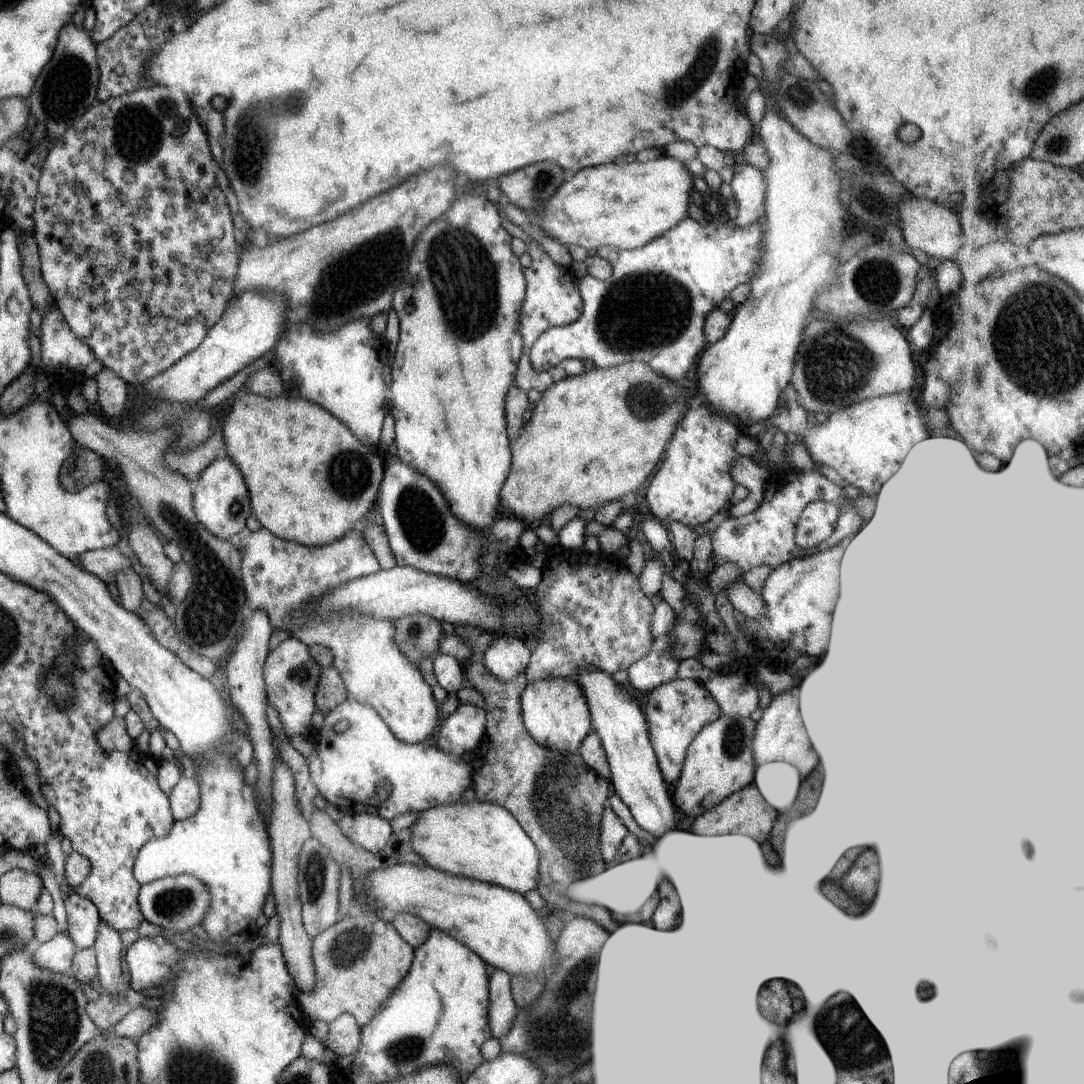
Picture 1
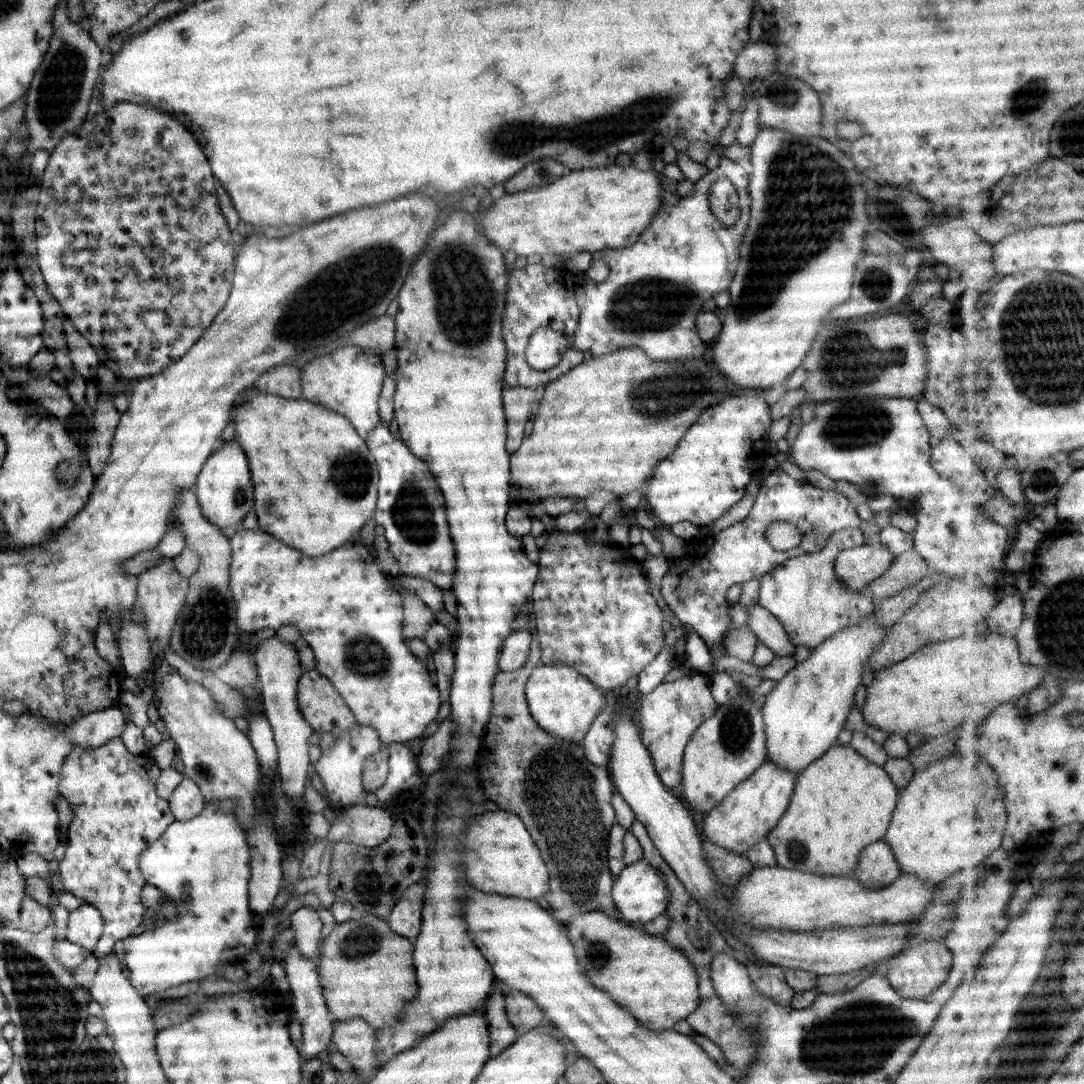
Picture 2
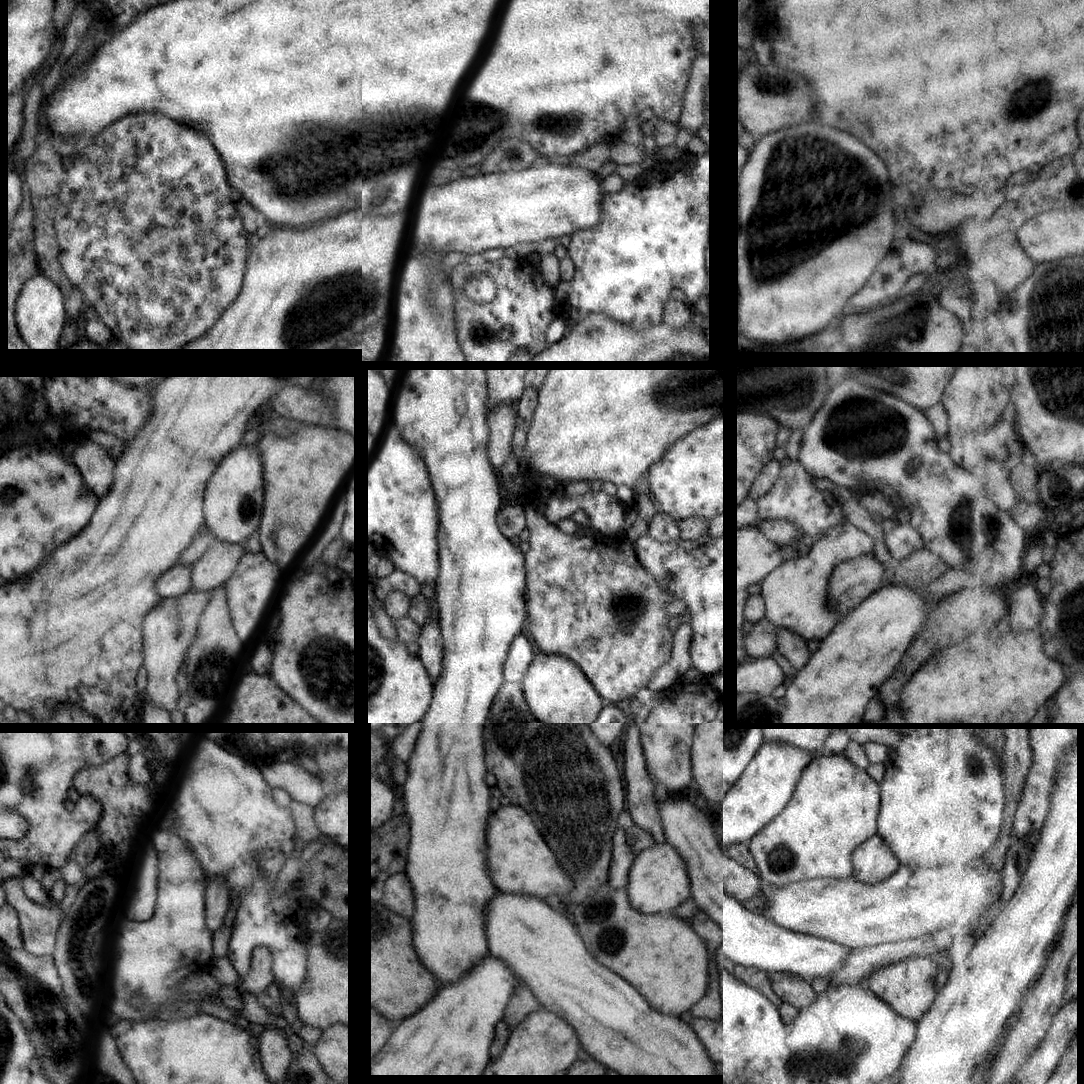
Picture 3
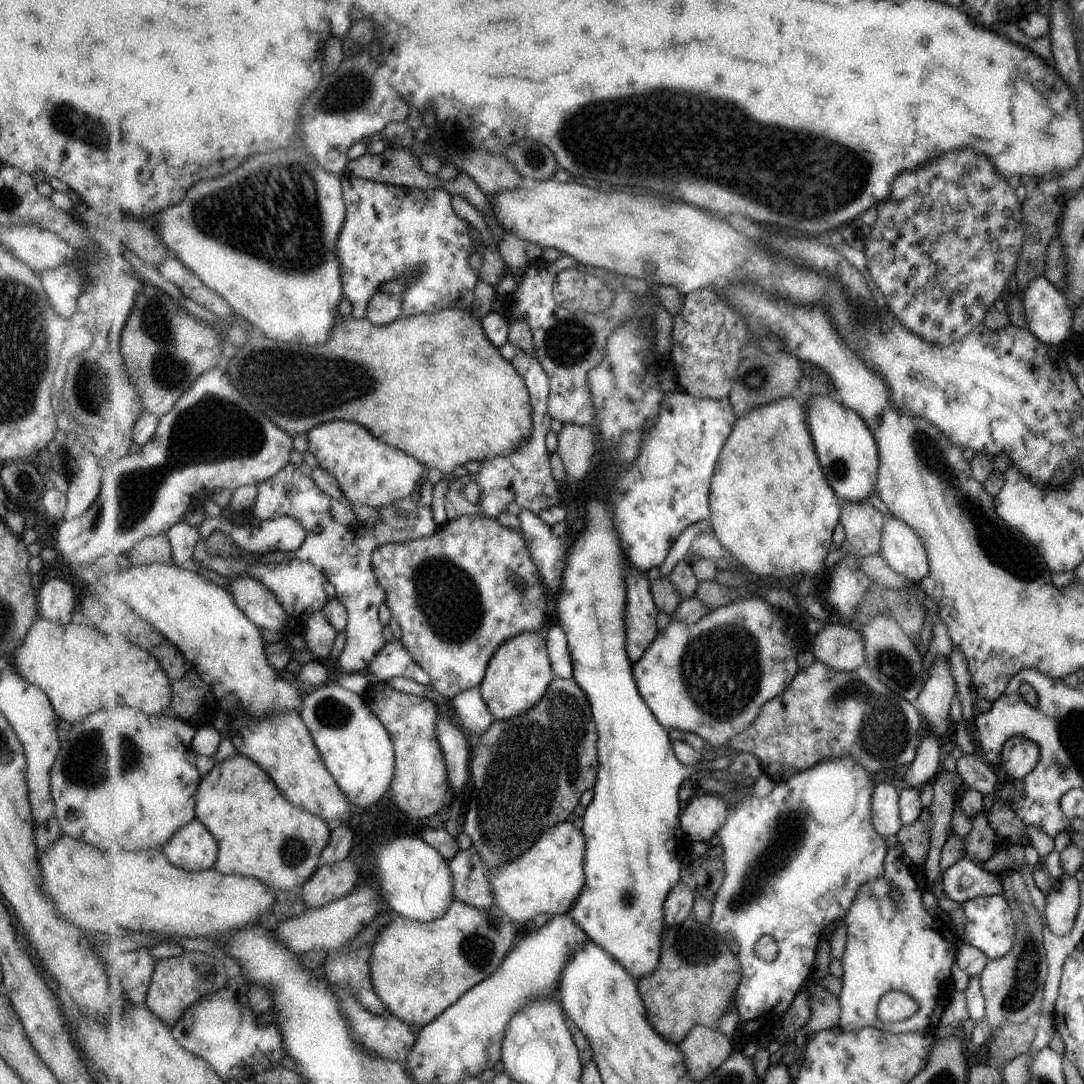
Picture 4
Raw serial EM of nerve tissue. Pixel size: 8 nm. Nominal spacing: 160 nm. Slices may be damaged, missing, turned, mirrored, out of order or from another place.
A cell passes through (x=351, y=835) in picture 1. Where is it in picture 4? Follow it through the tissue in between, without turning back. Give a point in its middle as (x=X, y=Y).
(x=705, y=816)

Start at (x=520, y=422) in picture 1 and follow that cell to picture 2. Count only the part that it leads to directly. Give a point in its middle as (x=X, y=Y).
(x=516, y=403)

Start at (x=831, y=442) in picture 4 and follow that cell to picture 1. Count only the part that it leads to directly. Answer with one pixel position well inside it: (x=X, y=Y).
(x=219, y=502)

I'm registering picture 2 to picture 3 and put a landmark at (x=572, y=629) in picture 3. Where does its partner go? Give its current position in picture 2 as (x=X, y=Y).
(x=575, y=624)

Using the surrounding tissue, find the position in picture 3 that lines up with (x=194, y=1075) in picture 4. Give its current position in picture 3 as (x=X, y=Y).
(x=880, y=1079)

